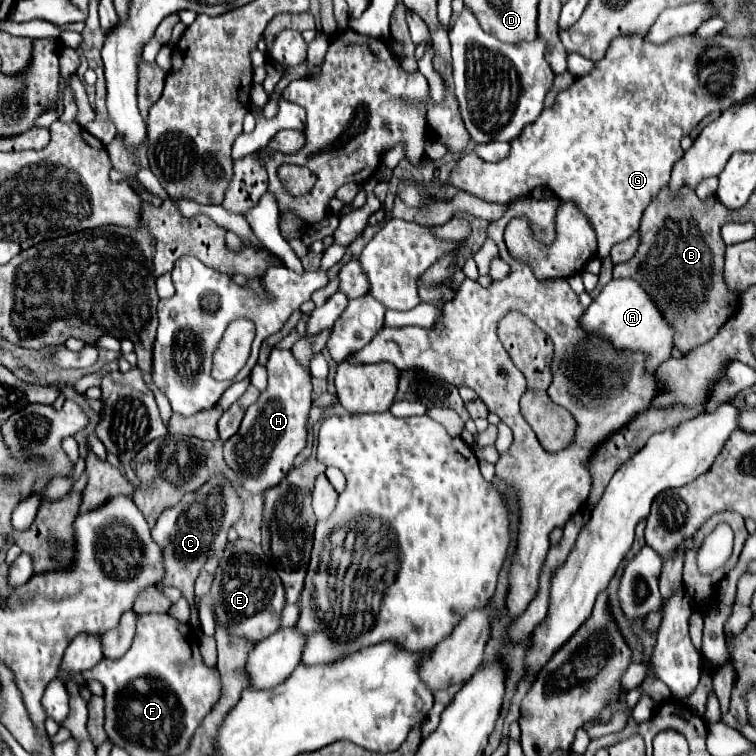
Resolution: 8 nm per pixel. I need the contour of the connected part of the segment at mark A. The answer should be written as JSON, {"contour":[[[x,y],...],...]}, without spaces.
{"contour":[[[612,279],[582,313],[578,323],[584,329],[584,333],[606,339],[610,345],[614,345],[616,351],[628,349],[642,353],[646,373],[656,371],[658,365],[670,357],[670,349],[674,345],[672,329],[666,325],[648,293],[634,279]]]}

